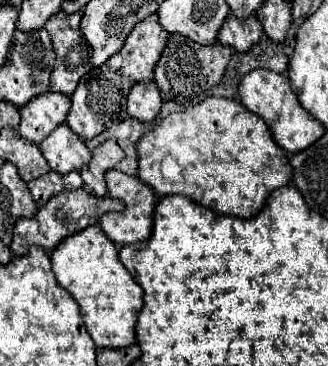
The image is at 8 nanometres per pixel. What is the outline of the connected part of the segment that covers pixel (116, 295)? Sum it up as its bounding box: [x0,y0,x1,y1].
[51,225,143,349]

